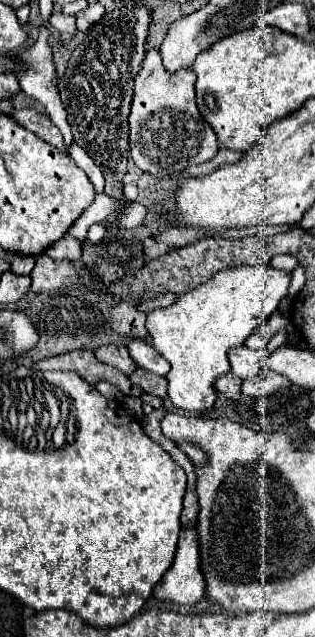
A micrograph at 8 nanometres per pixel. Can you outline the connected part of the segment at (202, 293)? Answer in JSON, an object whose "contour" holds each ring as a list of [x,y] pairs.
{"contour":[[[259,265],[259,267],[233,267],[215,273],[215,279],[199,285],[199,289],[193,289],[185,295],[181,295],[173,305],[161,307],[147,313],[147,331],[153,339],[153,347],[169,361],[171,371],[167,373],[169,381],[169,399],[175,407],[191,413],[205,413],[209,411],[217,401],[217,389],[215,379],[231,371],[231,363],[227,361],[227,353],[249,337],[249,333],[259,327],[279,305],[281,297],[287,295],[291,283],[291,275],[285,271],[277,271],[271,265]]]}

